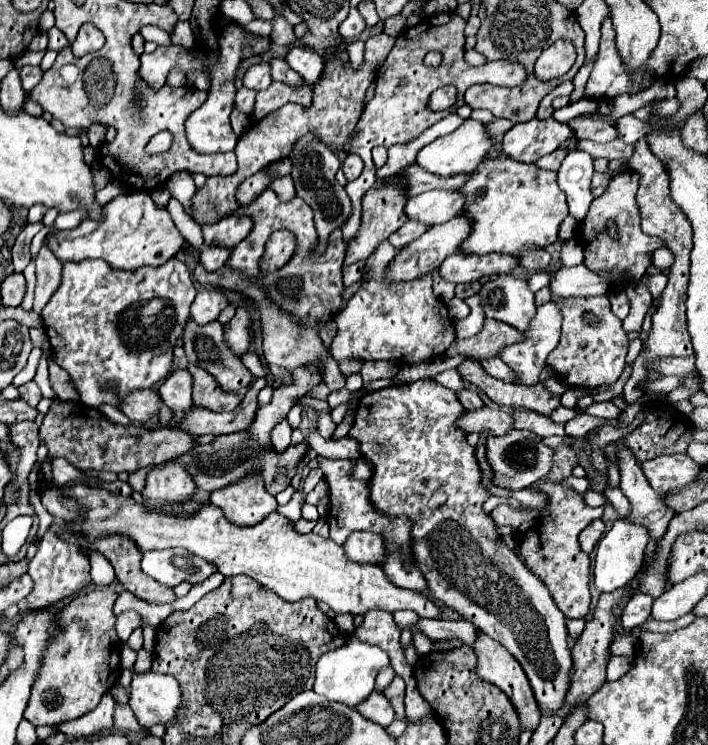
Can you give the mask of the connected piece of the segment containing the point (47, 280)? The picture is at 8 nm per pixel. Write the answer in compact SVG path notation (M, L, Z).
M43 245L37 253L37 257L33 259L33 263L35 263L35 269L37 269L37 287L35 287L33 309L37 313L41 313L45 303L53 295L53 291L59 287L61 261L55 257L55 253L51 253L51 249L47 245Z

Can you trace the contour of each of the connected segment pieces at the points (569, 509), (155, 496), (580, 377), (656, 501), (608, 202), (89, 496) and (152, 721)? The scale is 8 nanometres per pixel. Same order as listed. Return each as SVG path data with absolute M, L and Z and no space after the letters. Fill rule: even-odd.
M541 483L535 489L549 495L549 503L543 511L513 511L507 505L497 505L491 511L491 517L497 525L511 525L517 533L517 553L523 557L527 567L541 577L547 585L553 601L565 613L565 617L585 617L589 613L589 579L591 565L589 557L579 549L579 533L603 515L603 507L591 509L583 503L583 497L561 483ZM525 535L525 537L523 537Z
M167 461L167 467L153 469L147 475L147 485L143 489L143 497L157 505L173 505L187 501L195 491L195 483L183 469L183 465Z
M569 297L561 299L561 311L563 311L563 327L561 327L561 339L555 351L551 351L547 363L555 367L559 379L567 383L569 387L599 387L599 385L613 385L625 367L625 357L629 351L629 341L625 331L621 329L621 319L613 315L609 299L607 297Z
M625 449L625 451L619 451L617 455L619 455L619 469L621 469L619 487L623 495L631 501L631 511L627 513L627 517L645 525L651 533L651 543L647 545L647 555L645 555L645 563L647 563L647 559L655 551L655 541L665 533L675 513L663 503L661 495L651 489L641 467L633 459L631 451Z
M627 169L625 173L613 177L609 181L609 187L607 191L593 199L591 203L591 209L587 213L587 217L583 219L581 227L579 227L579 239L585 247L585 265L599 273L601 277L605 277L609 271L613 273L623 273L627 275L627 281L633 283L633 281L639 281L641 275L645 273L645 269L651 265L651 253L659 247L663 247L663 241L657 237L651 237L647 233L643 233L641 225L639 225L639 207L635 203L635 195L637 195L637 189L639 189L639 173L637 171L631 171ZM613 219L619 227L619 235L621 235L621 243L615 243L607 233L607 221ZM601 231L603 235L595 237L595 233Z
M83 483L73 487L63 487L61 493L73 499L79 507L85 507L81 527L87 537L101 539L103 535L127 535L135 541L141 553L165 547L183 547L193 555L213 563L217 571L225 577L249 575L267 589L275 591L287 601L301 601L313 597L315 601L325 601L335 613L365 615L371 609L383 609L393 613L397 609L415 611L419 617L441 617L441 607L437 607L425 593L411 589L401 589L391 579L385 577L379 565L359 565L343 555L343 549L315 533L301 535L293 531L293 523L277 513L267 515L263 523L255 527L239 527L211 503L201 503L193 513L179 515L177 511L165 511L163 507L145 507L133 497L111 495L107 489L93 489Z
M135 673L131 687L131 709L143 727L167 725L179 717L181 711L181 685L171 675Z

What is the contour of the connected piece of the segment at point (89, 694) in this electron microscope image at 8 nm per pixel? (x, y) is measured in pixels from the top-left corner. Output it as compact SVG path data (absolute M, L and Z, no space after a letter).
M105 587L77 595L59 611L53 639L45 647L37 681L25 709L25 719L35 727L67 723L89 713L119 681L121 641L115 633L115 599L117 593L111 587Z

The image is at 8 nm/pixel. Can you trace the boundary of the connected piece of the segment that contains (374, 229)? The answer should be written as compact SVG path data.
M401 169L395 175L389 175L385 179L377 179L375 181L375 187L371 187L371 191L367 191L367 195L363 195L361 229L359 229L357 237L351 241L351 245L347 249L345 263L353 263L353 261L359 261L359 259L367 259L383 239L387 239L391 233L395 233L407 221L405 205L409 201L409 193L405 189L403 171L405 169Z

